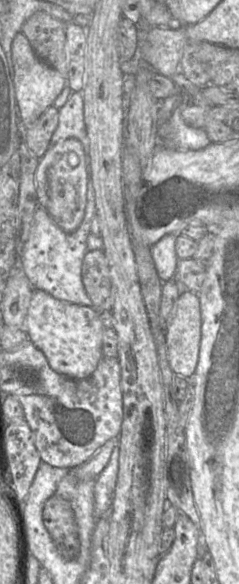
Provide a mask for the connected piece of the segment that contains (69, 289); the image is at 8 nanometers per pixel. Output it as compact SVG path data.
M89 173L84 218L74 232L64 232L52 220L46 210L41 205L38 206L34 212L32 225L21 252L23 268L33 288L45 291L61 301L92 306L92 301L89 299L82 281L82 264L88 251L87 237L91 233L90 225L95 213L95 195Z

